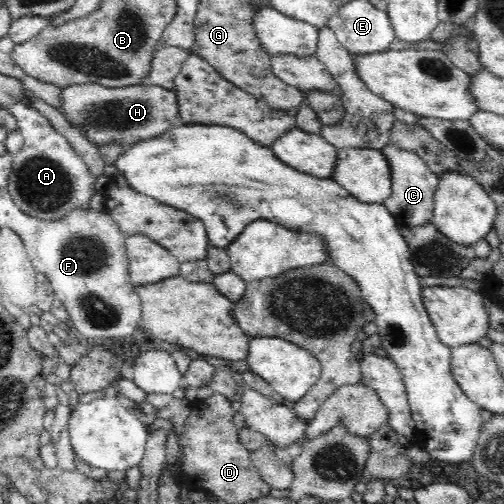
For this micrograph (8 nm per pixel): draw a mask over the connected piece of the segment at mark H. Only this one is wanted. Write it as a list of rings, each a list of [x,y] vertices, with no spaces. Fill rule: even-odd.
[[[84,82],[63,87],[61,92],[63,114],[81,133],[94,144],[121,142],[131,146],[164,134],[179,123],[178,101],[173,90],[146,85],[113,89],[98,82]]]

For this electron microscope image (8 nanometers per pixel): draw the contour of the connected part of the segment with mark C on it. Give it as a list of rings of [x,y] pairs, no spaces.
[[[392,144],[381,151],[387,156],[390,169],[392,169],[392,190],[390,196],[383,202],[392,216],[396,218],[398,228],[414,228],[430,223],[434,214],[434,195],[440,177],[430,171],[424,160],[413,152],[402,150]]]

